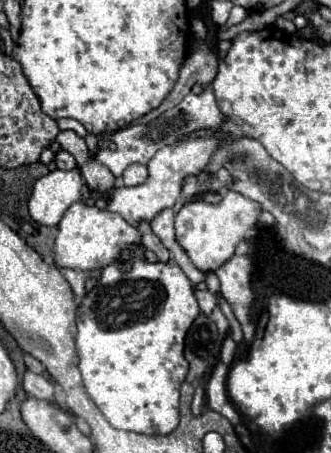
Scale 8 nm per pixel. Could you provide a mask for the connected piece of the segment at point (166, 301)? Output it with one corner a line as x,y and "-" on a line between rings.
131,255
129,261
129,271
121,269
127,263
123,259
103,267
99,283
81,299
77,307
75,347
79,355
79,371
87,393
115,429
145,435
167,435
179,423
179,389
189,371
189,363
183,355
185,335
201,309
191,281
173,259
165,263
151,263

